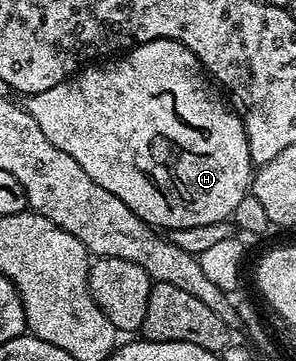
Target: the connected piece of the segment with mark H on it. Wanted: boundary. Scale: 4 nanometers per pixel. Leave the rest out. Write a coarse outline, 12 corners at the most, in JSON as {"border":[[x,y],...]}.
{"border":[[157,38],[29,95],[151,228],[233,219],[248,136]]}

